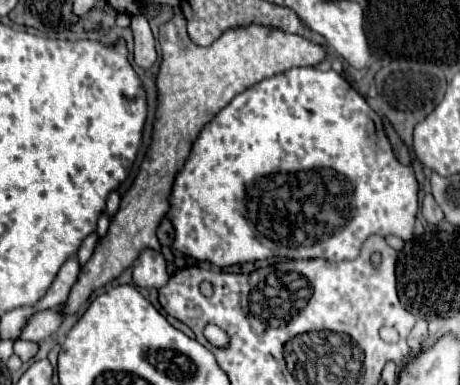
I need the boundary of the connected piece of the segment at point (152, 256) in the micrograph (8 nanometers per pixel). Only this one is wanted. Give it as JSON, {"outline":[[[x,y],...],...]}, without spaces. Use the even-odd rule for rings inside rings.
{"outline":[[[143,249],[133,265],[133,281],[139,287],[163,287],[169,275],[165,269],[165,259],[153,249]]]}

